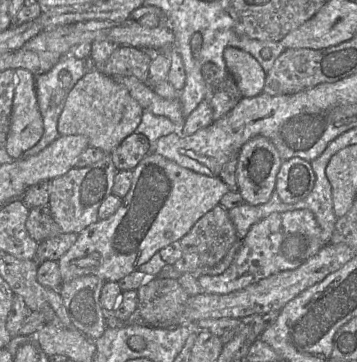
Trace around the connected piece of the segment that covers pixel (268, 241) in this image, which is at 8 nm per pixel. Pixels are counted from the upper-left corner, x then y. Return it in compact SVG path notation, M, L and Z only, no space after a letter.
M308 209L274 212L251 226L229 267L220 275L198 275L203 293L228 294L275 273L295 269L324 245L321 228Z

